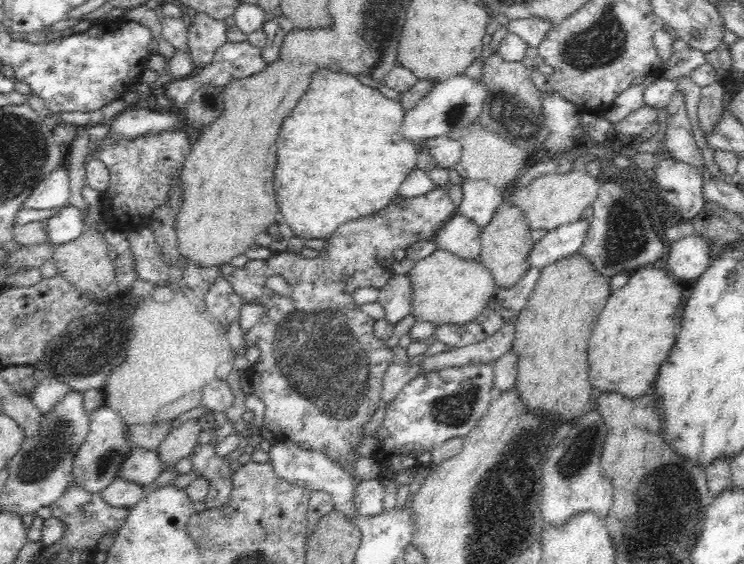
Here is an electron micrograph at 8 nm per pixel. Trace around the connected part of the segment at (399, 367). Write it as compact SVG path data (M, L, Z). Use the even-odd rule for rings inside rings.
M402 360L391 363L386 368L383 376L382 402L390 403L398 395L402 386L408 384L416 376L424 374L426 374L425 370L421 370L421 366L418 363L408 364Z

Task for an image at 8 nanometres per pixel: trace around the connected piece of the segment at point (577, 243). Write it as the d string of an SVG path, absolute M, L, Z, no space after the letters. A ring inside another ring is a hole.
M580 219L549 230L533 244L527 262L530 269L541 270L559 258L578 253L588 232L589 220Z

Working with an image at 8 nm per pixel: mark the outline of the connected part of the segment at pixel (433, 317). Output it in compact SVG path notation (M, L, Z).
M438 248L407 273L413 284L411 313L417 320L427 320L438 325L470 322L484 310L498 288L492 273L482 265L480 258L462 259Z

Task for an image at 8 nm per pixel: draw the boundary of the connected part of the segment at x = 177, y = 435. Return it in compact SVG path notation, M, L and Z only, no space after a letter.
M198 418L186 420L182 425L172 428L166 438L157 446L157 453L164 468L174 468L180 458L188 457L198 444L201 426Z

